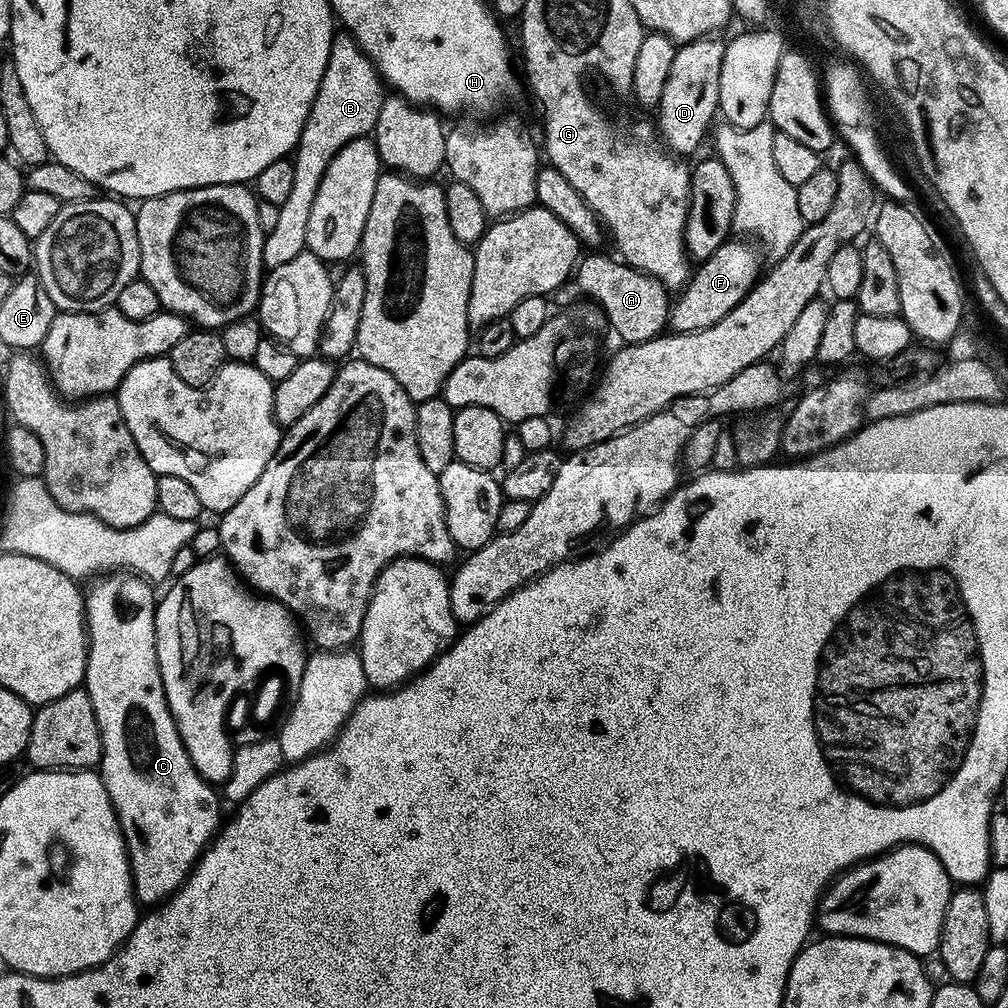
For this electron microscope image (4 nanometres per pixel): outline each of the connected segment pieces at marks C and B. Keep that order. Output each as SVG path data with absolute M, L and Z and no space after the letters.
M104 574L92 582L92 589L87 589L84 598L88 665L83 687L88 689L90 702L94 702L94 714L102 734L104 756L98 765L98 775L104 781L128 848L134 895L141 905L156 906L180 889L204 849L212 843L222 824L222 800L217 789L203 780L190 762L190 754L186 754L186 746L168 708L156 653L158 596L152 593L153 585L135 574Z
M340 30L332 37L330 58L326 62L326 74L322 74L322 82L318 86L318 94L314 94L314 102L310 106L310 114L302 126L302 134L298 138L291 157L294 166L294 182L286 202L278 210L278 223L264 237L264 267L271 270L283 266L300 252L307 249L306 226L310 226L310 210L314 210L314 194L318 194L318 186L322 182L322 174L326 174L326 166L346 146L355 140L363 140L369 134L375 133L378 122L378 110L382 110L382 102L386 95L386 84L379 71L372 65L372 60L358 46L354 37Z

